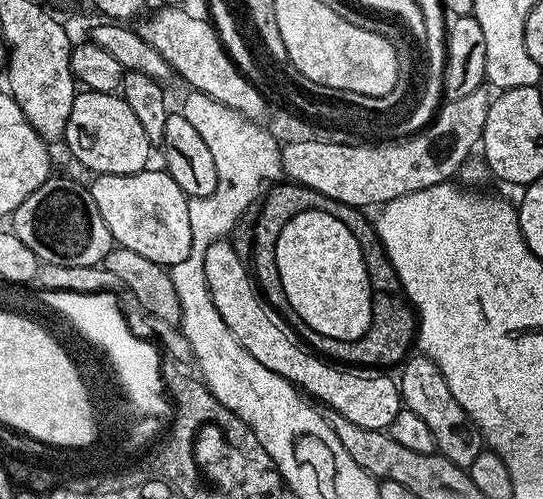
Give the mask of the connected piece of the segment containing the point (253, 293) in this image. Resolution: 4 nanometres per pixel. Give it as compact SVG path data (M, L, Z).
M227 240L210 244L205 252L203 268L211 300L215 308L219 308L219 316L223 316L223 324L227 324L227 328L233 326L231 336L235 336L235 340L239 340L239 344L243 344L243 348L263 364L263 368L271 368L271 372L283 376L325 410L347 416L351 424L388 431L391 420L395 420L403 408L398 383L394 375L393 378L389 375L392 373L372 366L354 368L349 364L338 364L314 353L285 322L284 316L265 301L251 277L247 262L235 256L232 244Z

